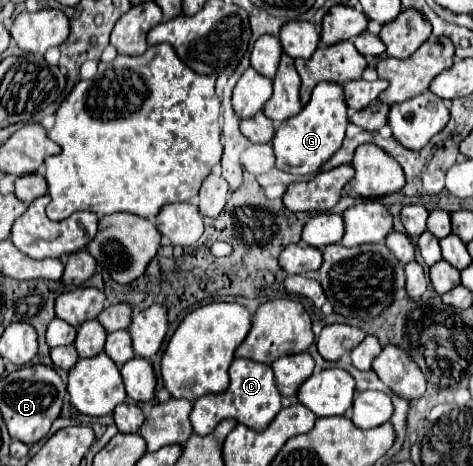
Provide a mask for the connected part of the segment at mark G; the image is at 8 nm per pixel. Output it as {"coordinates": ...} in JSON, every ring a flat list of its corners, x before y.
{"coordinates":[[320,82,314,88,308,106,304,106,302,112,284,120,276,128,276,134,272,138,276,168,300,176,316,174,320,166,342,146,346,126,348,126,348,116,346,116,346,100,342,86,332,82]]}

